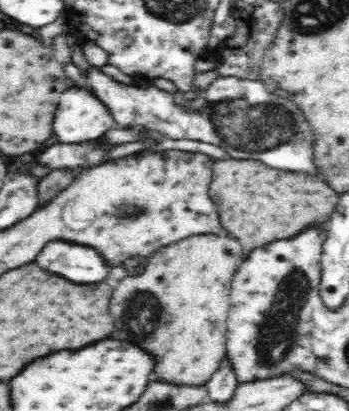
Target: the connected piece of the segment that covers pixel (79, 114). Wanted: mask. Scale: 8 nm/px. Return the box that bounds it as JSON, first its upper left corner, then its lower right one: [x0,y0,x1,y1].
[50,85,117,144]

